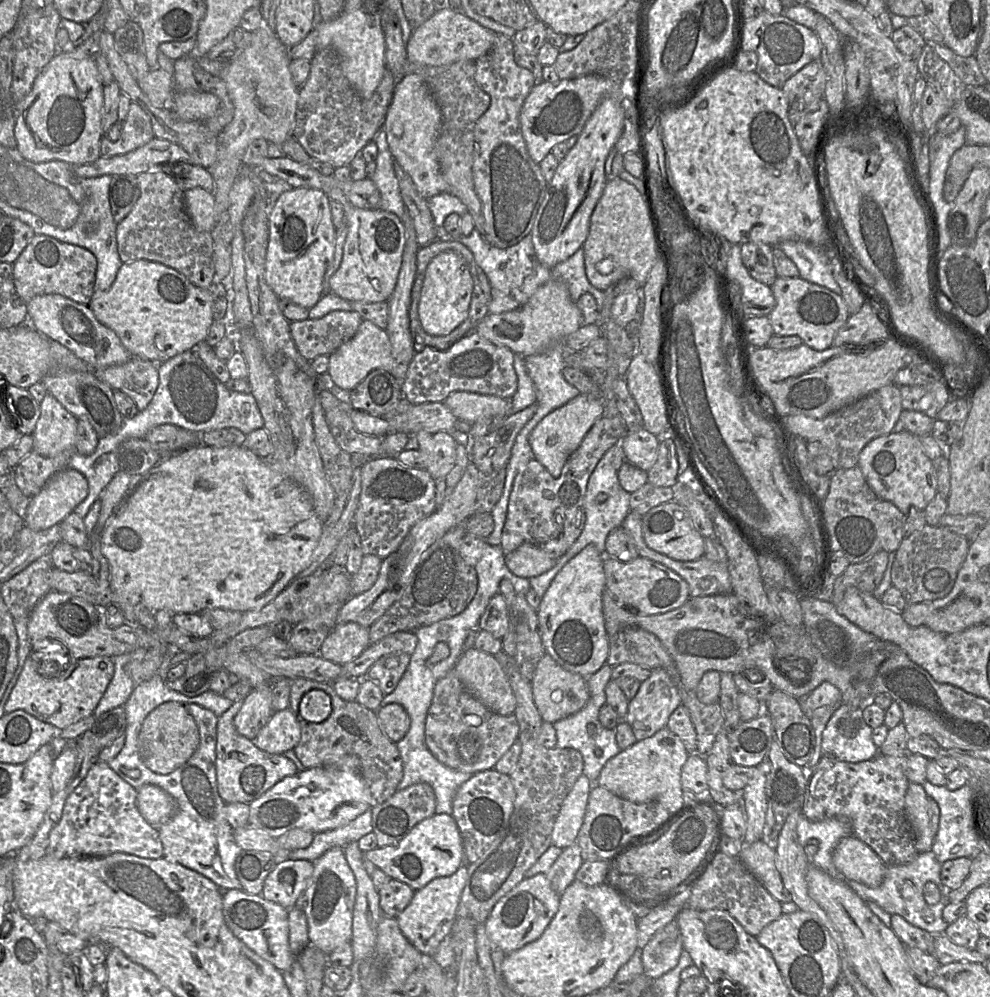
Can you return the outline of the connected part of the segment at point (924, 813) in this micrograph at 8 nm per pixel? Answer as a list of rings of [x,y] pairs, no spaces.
[[[910,783],[905,795],[905,813],[918,853],[932,851],[935,834],[930,828],[928,795],[922,785]]]

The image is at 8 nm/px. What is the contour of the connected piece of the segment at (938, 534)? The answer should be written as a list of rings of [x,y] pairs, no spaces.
[[[925,524],[905,537],[897,549],[891,570],[892,585],[901,592],[907,604],[930,602],[945,597],[953,589],[969,544],[970,541],[959,534],[940,526]]]

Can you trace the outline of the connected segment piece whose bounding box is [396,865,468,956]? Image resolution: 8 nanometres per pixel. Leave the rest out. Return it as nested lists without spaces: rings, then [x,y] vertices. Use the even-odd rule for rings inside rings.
[[[461,865],[454,874],[433,879],[415,891],[409,905],[396,917],[403,935],[422,954],[432,956],[442,940],[450,935],[467,877],[468,867]]]

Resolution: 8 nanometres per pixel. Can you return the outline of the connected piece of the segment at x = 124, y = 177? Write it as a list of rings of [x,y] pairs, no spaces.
[[[133,174],[111,175],[109,203],[115,222],[121,222],[140,196],[137,178]]]

